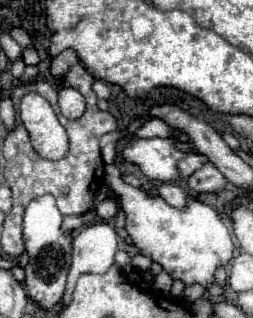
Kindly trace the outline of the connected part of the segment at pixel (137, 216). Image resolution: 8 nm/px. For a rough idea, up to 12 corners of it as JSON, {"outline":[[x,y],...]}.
{"outline":[[124,183],[120,197],[138,253],[186,287],[210,289],[234,253],[218,211],[186,193],[184,209]]}

